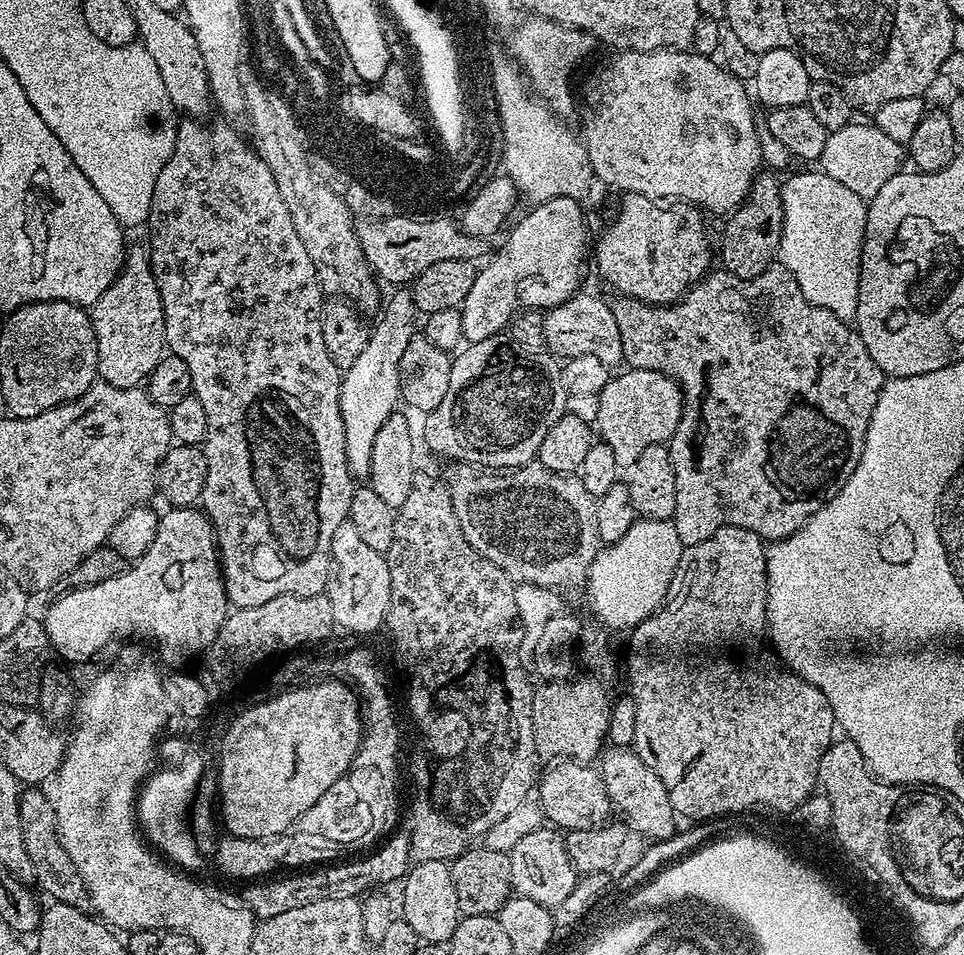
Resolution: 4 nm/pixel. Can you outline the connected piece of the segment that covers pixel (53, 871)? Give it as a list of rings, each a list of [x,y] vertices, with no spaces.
[[[24,790],[20,793],[20,821],[22,822],[22,842],[26,842],[26,854],[30,854],[30,862],[36,871],[35,883],[40,884],[40,888],[46,895],[57,904],[65,904],[66,906],[74,906],[81,910],[92,908],[92,899],[86,890],[86,886],[82,882],[82,878],[78,874],[78,870],[74,866],[74,862],[70,862],[70,854],[66,854],[66,850],[60,841],[60,835],[56,829],[56,810],[51,799],[48,800],[43,796],[40,790]]]

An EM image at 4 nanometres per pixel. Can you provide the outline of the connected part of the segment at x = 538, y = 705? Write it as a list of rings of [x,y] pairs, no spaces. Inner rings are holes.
[[[600,680],[594,684],[548,682],[545,688],[537,687],[532,694],[532,725],[537,749],[560,756],[556,758],[599,757],[608,740],[610,699],[604,688]]]

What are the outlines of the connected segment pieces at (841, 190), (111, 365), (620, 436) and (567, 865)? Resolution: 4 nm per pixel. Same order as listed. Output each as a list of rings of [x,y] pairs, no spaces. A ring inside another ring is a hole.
[[[821,170],[800,172],[780,184],[778,197],[782,205],[782,227],[778,237],[779,263],[794,274],[802,294],[814,306],[830,310],[838,318],[855,321],[860,289],[860,247],[864,244],[864,222],[868,218],[865,201]]]
[[[136,244],[127,249],[120,275],[91,305],[90,315],[98,342],[96,371],[103,383],[115,388],[143,385],[165,355],[164,307],[158,294],[156,279],[147,247]]]
[[[641,368],[624,370],[617,380],[616,377],[609,379],[599,398],[595,427],[599,439],[608,444],[610,450],[614,450],[614,458],[621,466],[631,466],[638,454],[646,450],[646,446],[671,441],[680,415],[684,413],[680,385],[661,372]]]
[[[543,826],[522,838],[511,853],[512,887],[525,900],[533,900],[547,909],[567,905],[576,888],[578,873],[570,862],[564,836],[555,827]]]

